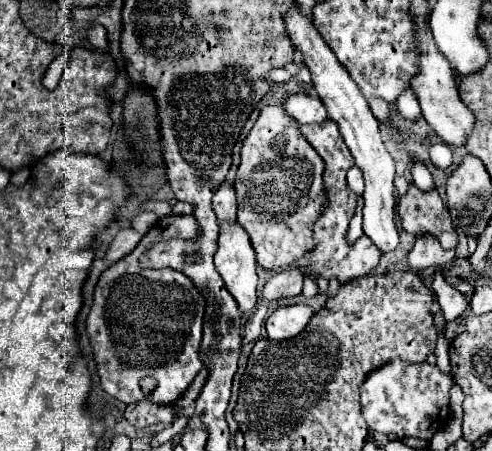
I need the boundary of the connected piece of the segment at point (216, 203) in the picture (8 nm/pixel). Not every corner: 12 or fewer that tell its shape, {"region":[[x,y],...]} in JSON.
{"region":[[234,186],[214,190],[212,208],[218,222],[236,222]]}

